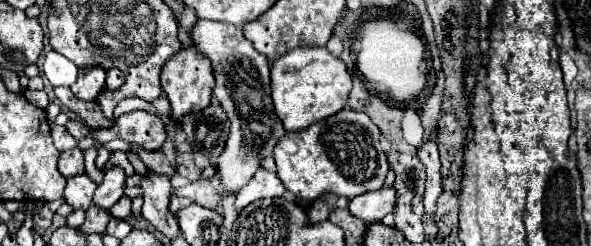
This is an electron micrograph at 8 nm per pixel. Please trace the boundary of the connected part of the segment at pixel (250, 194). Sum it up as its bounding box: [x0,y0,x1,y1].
[238,168,286,210]

